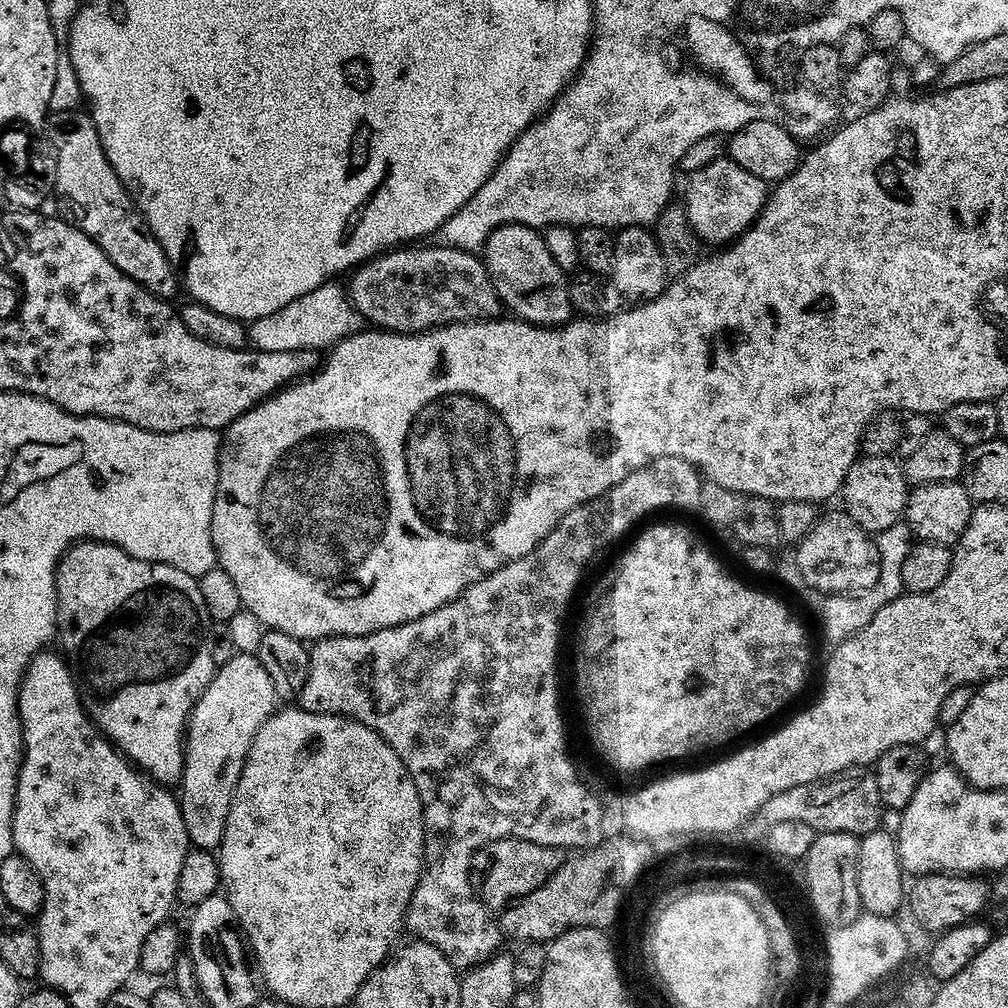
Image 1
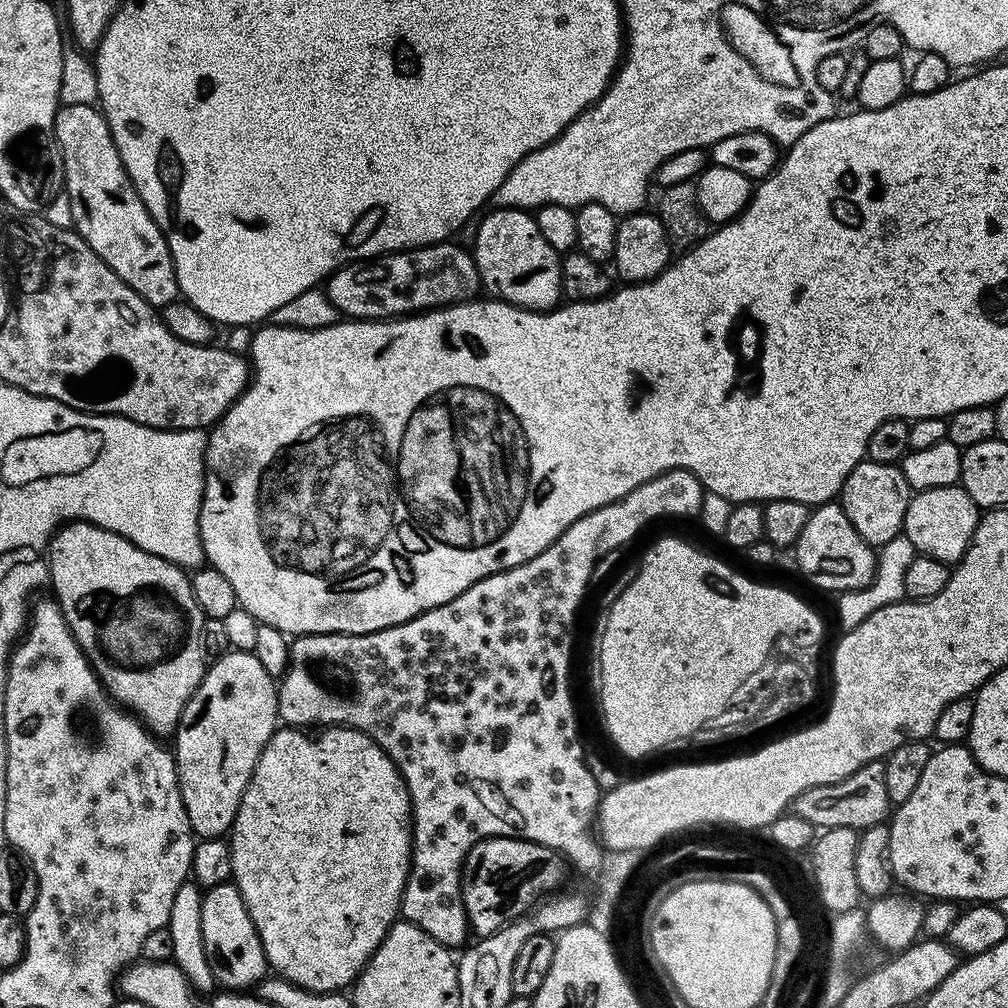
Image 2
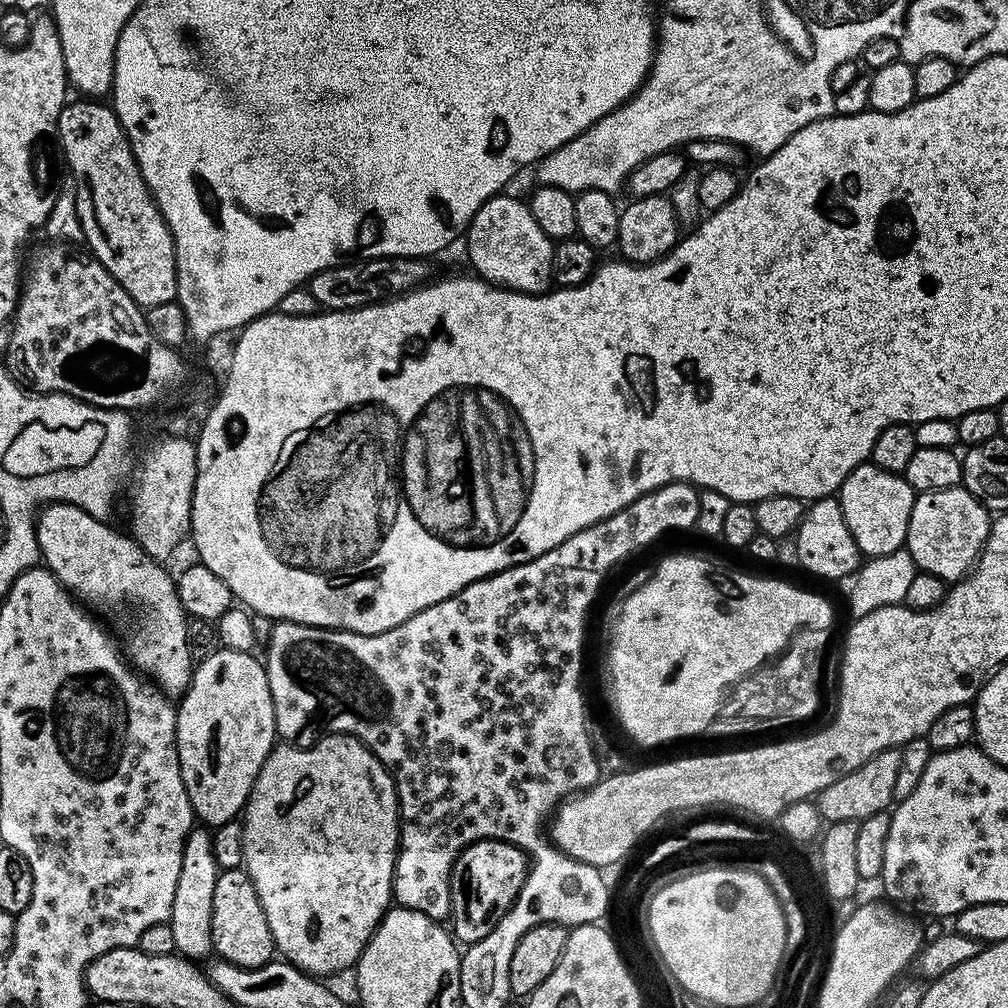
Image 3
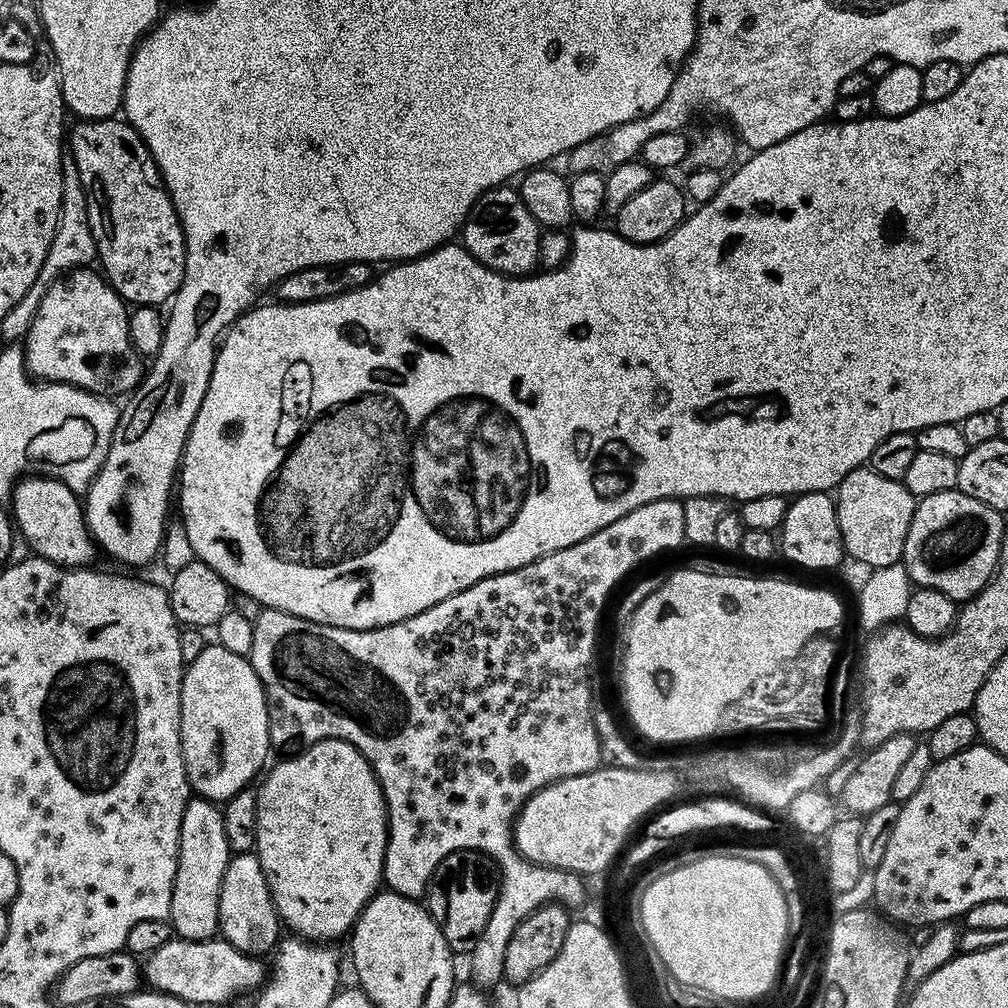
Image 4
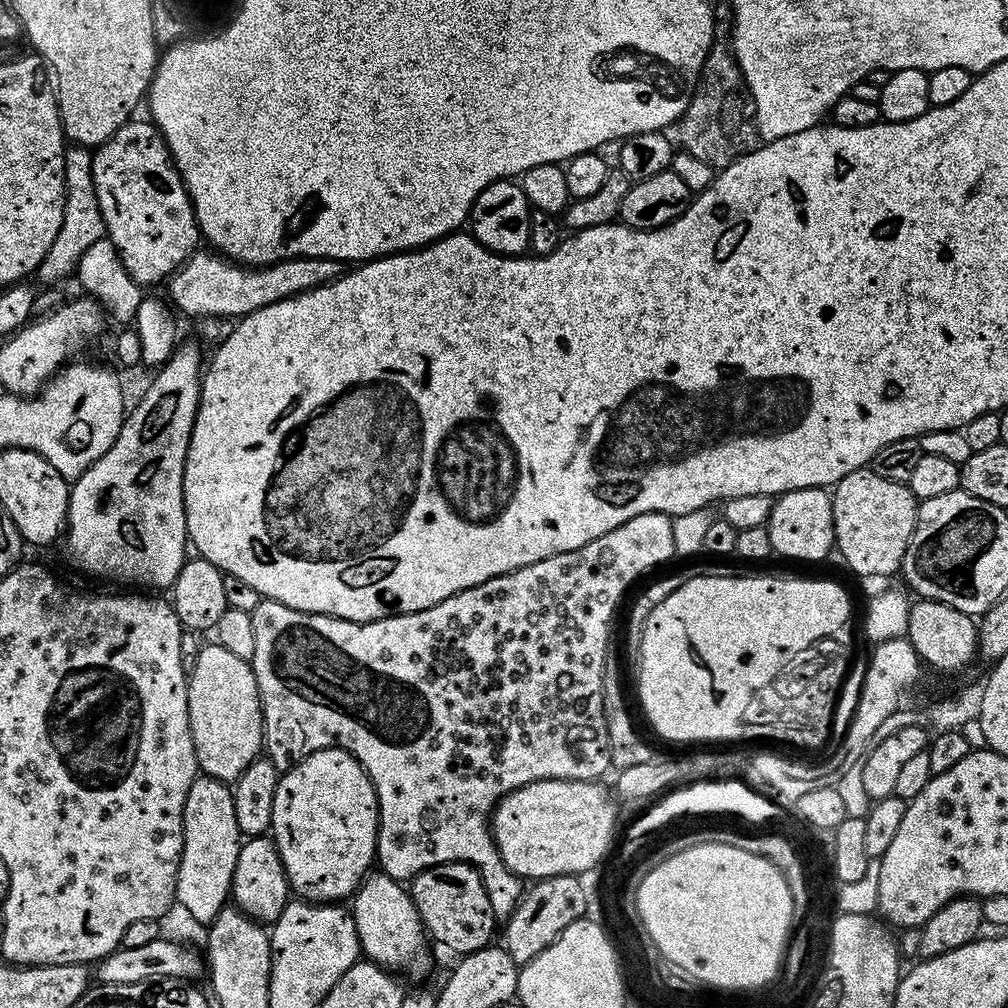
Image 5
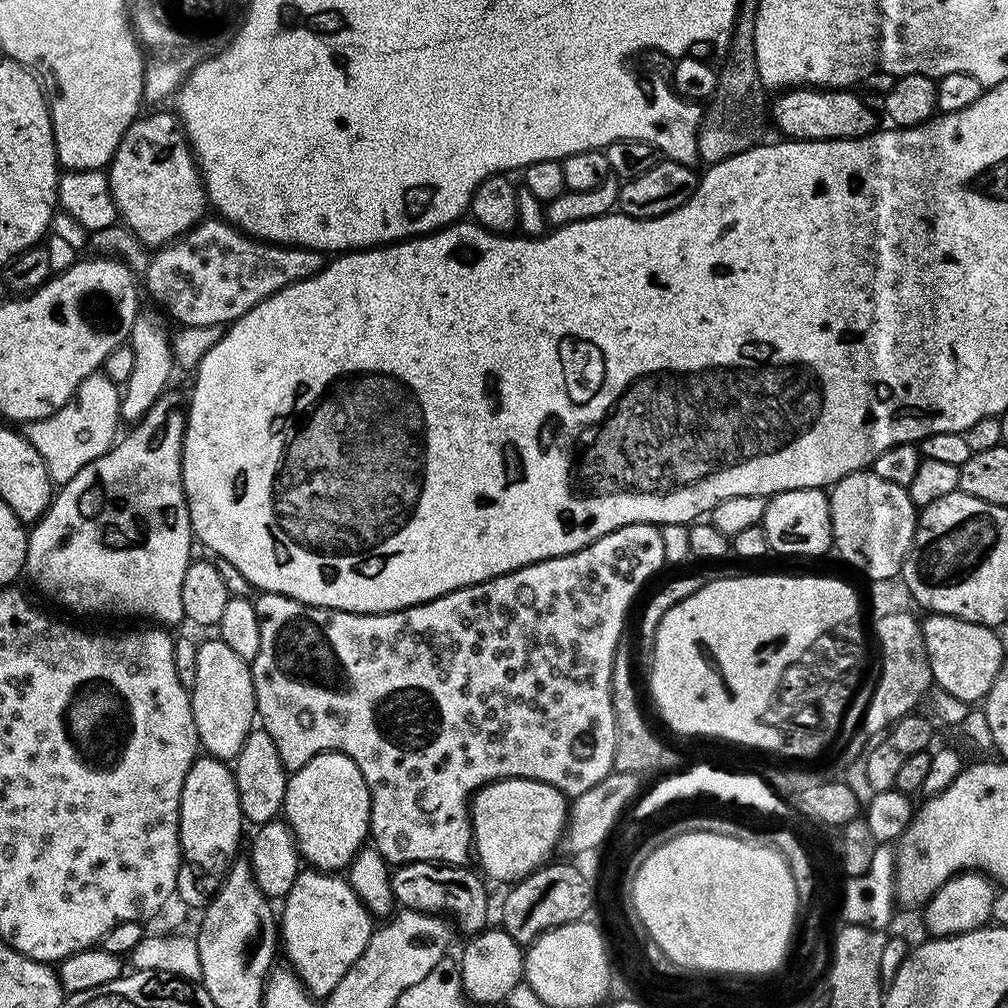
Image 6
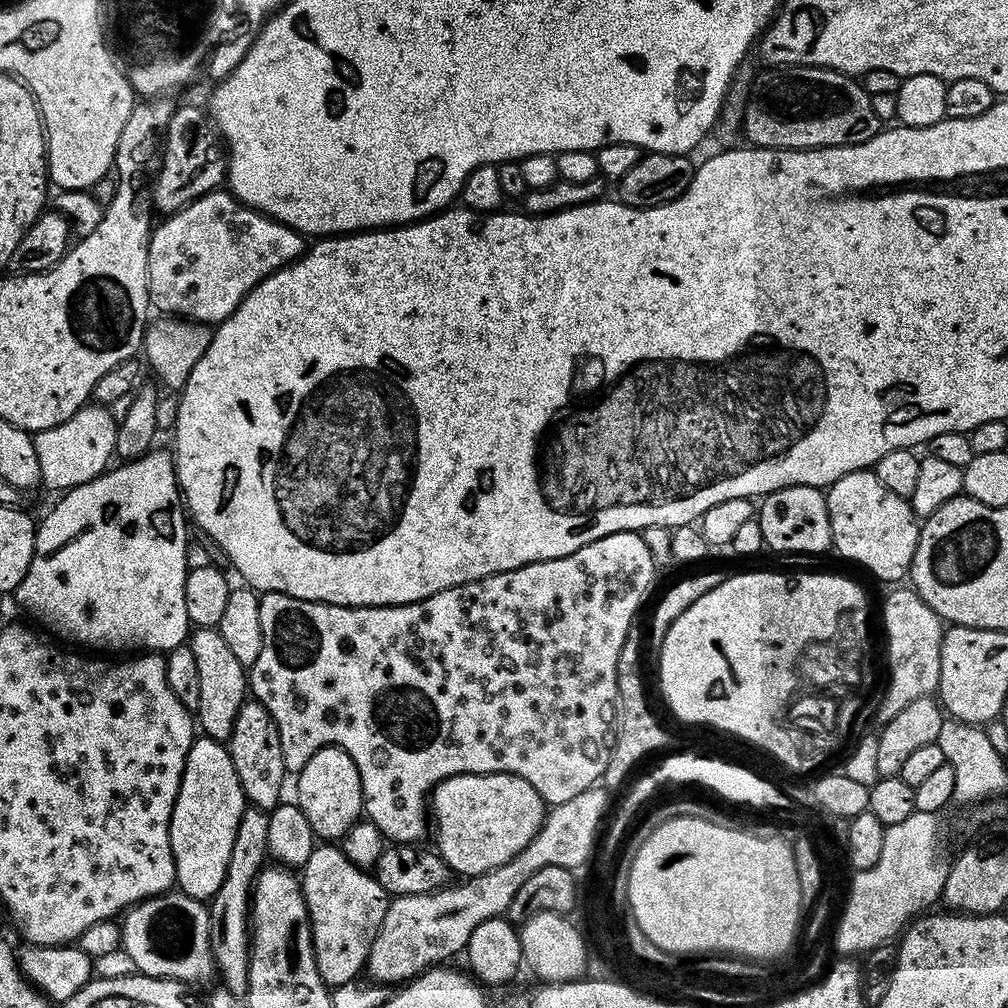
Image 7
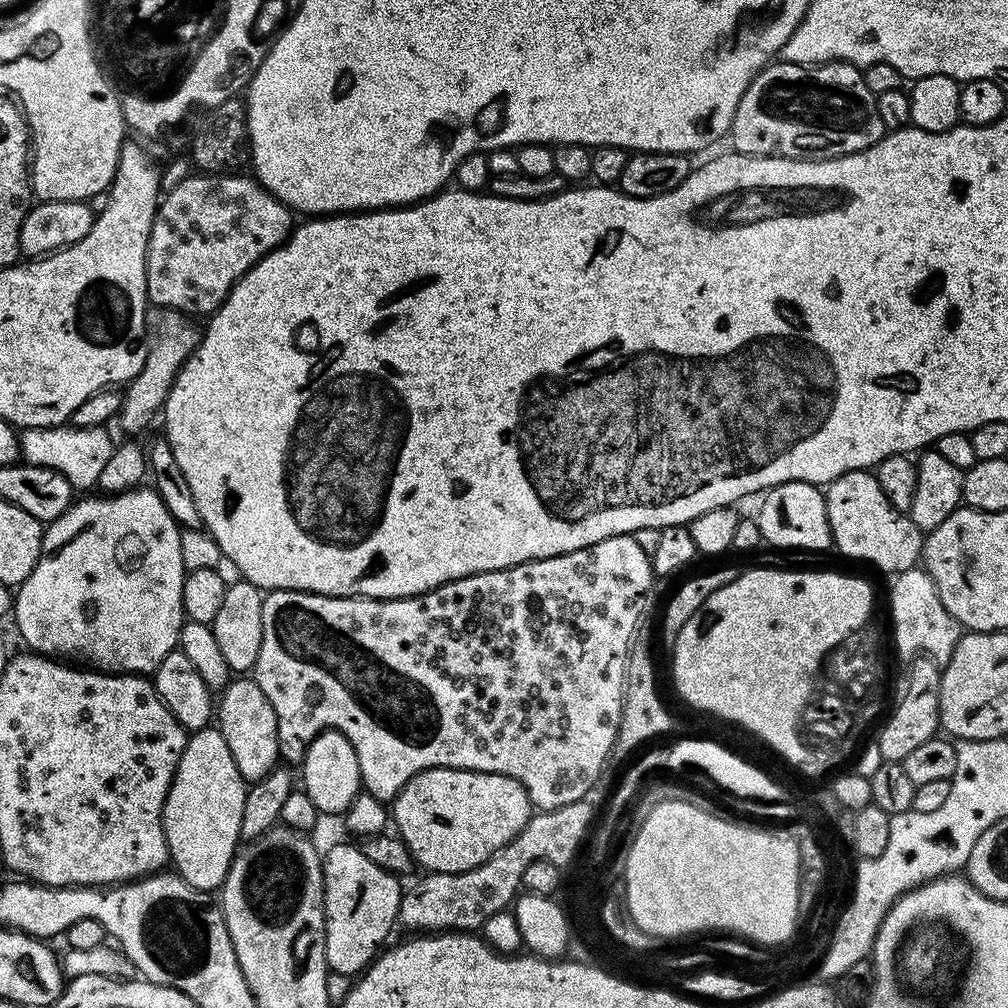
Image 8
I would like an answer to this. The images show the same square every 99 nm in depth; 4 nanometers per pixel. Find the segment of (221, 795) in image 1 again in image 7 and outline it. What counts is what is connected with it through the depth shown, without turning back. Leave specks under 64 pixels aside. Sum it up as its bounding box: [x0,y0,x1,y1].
[190,628,250,741]

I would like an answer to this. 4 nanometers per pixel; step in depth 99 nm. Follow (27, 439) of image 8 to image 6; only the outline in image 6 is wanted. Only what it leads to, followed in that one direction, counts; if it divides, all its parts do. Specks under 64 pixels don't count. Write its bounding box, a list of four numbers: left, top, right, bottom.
[26,374,121,485]

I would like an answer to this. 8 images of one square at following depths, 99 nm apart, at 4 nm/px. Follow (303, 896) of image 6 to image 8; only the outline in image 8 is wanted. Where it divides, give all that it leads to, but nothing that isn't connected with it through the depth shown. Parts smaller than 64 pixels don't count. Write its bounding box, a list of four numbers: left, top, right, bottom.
[323,844,401,978]

